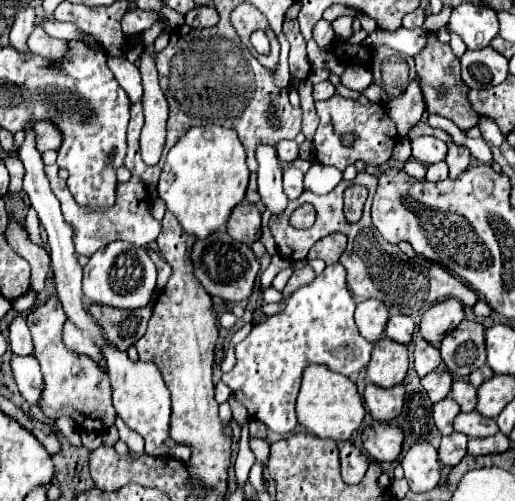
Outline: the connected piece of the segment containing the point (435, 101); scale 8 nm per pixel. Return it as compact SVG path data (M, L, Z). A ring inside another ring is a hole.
M427 33L427 43L425 47L413 57L415 59L415 69L417 69L417 79L419 87L423 93L425 109L429 115L437 113L447 119L451 119L461 131L467 131L477 125L479 115L473 111L471 101L467 99L469 87L463 83L461 73L459 73L459 59L453 55L449 43L441 43L435 33Z

